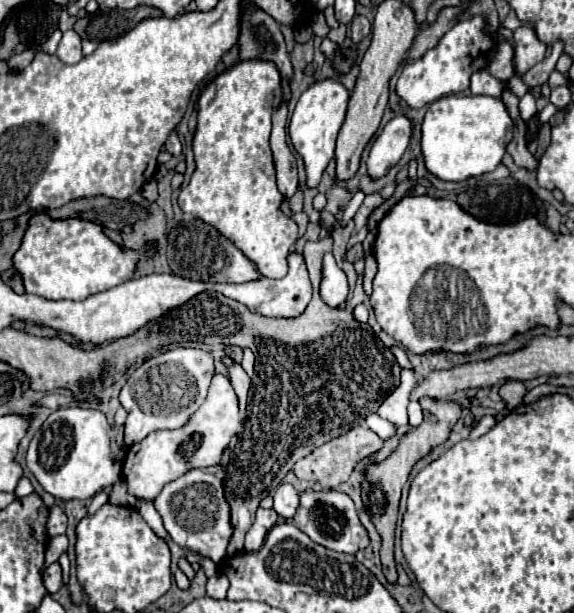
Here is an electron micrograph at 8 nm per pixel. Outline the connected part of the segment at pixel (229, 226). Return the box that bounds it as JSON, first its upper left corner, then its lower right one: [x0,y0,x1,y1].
[178,60,298,278]

